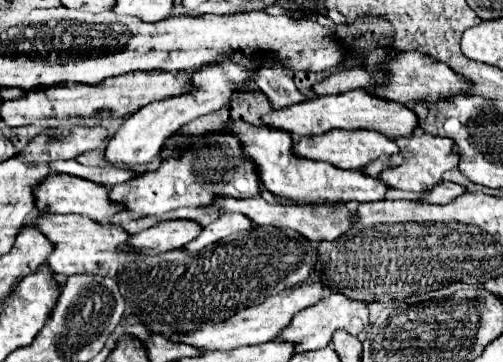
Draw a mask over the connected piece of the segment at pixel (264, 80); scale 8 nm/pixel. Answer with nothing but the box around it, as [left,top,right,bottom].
[255,66,307,108]

